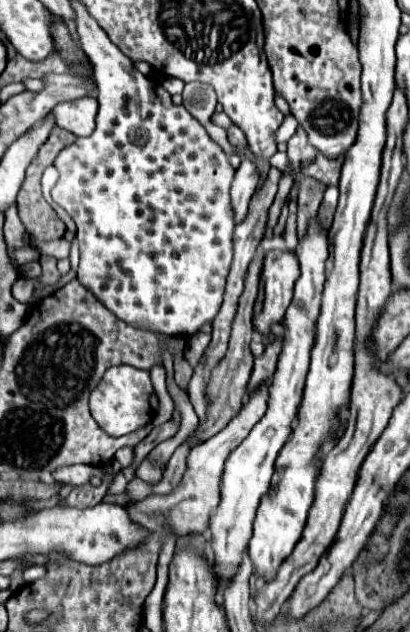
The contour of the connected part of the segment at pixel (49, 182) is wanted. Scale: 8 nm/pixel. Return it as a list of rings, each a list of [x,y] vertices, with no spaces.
[[[54,166],[46,168],[46,170],[44,170],[44,176],[42,176],[42,192],[44,192],[44,198],[46,198],[52,206],[56,206],[56,204],[50,200],[50,190],[54,188],[56,180],[58,180],[58,172],[56,172],[56,168],[54,168]]]

